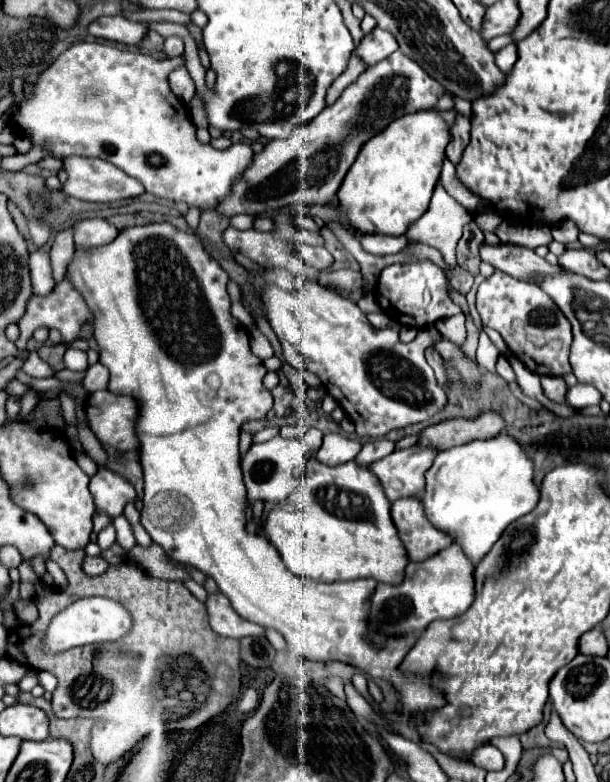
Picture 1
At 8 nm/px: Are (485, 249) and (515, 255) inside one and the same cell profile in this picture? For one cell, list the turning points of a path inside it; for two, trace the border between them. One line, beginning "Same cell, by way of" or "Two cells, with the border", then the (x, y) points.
Same cell, by way of (504, 264)

